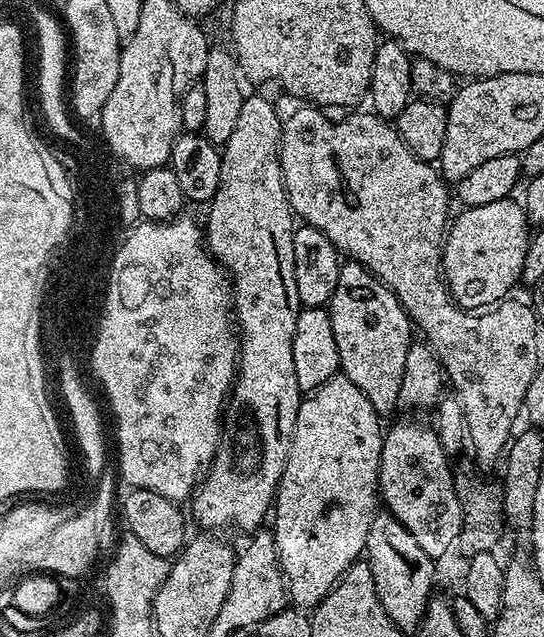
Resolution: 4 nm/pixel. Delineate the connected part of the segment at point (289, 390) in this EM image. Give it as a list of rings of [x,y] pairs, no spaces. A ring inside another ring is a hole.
[[[251,95],[244,96],[243,98],[243,106],[241,107],[241,113],[237,118],[236,129],[233,131],[228,141],[225,142],[223,146],[221,146],[221,152],[223,155],[223,162],[221,163],[221,183],[217,187],[217,195],[213,195],[213,199],[209,202],[209,208],[211,209],[207,213],[207,225],[205,221],[205,244],[207,246],[208,253],[211,254],[212,257],[215,258],[216,261],[219,262],[220,266],[229,274],[230,280],[231,277],[235,280],[235,289],[233,285],[233,317],[237,322],[237,340],[239,343],[239,360],[237,362],[237,372],[235,375],[235,383],[231,387],[231,391],[229,394],[229,400],[225,405],[225,412],[221,417],[221,432],[219,435],[219,444],[215,447],[215,457],[212,459],[209,468],[204,472],[193,496],[190,498],[189,506],[191,505],[191,513],[190,516],[200,521],[201,524],[204,525],[202,527],[207,531],[219,531],[215,529],[247,529],[246,531],[254,531],[260,526],[264,524],[263,521],[268,520],[269,514],[273,509],[273,502],[275,499],[276,492],[279,488],[279,480],[281,479],[281,475],[285,471],[285,463],[287,462],[287,452],[289,451],[289,447],[291,446],[291,440],[293,439],[293,427],[295,426],[295,420],[297,419],[297,411],[299,410],[299,402],[301,400],[301,390],[299,388],[299,384],[297,383],[297,371],[293,371],[293,331],[295,330],[295,315],[297,312],[296,306],[293,304],[298,302],[299,296],[297,295],[297,279],[293,275],[293,235],[295,234],[297,228],[297,218],[294,213],[291,211],[291,204],[289,203],[289,199],[287,198],[287,188],[285,187],[285,183],[283,182],[283,168],[281,167],[281,163],[279,162],[279,134],[281,132],[281,116],[279,117],[279,113],[275,110],[275,105],[271,101],[266,101],[263,97],[251,97]]]

